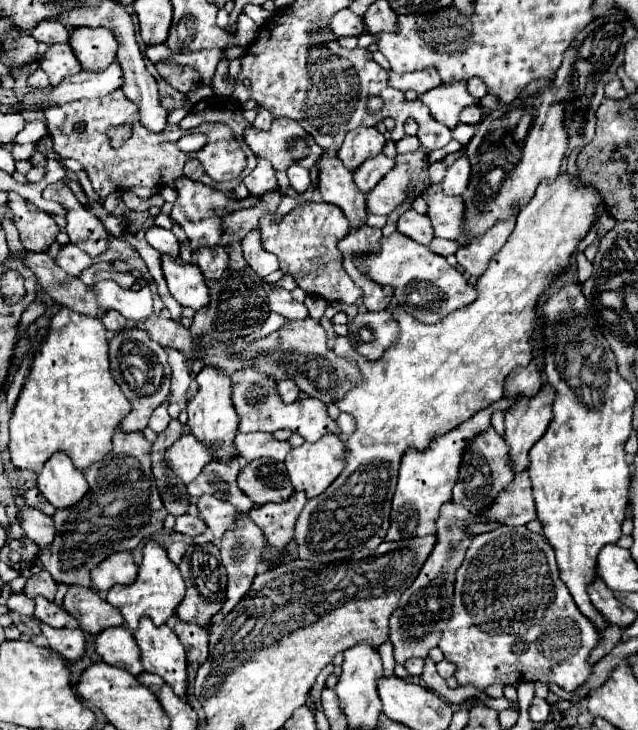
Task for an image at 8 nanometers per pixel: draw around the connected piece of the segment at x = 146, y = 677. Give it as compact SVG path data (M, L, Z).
M148 672L140 674L140 676L138 676L138 680L140 680L140 682L142 682L146 688L150 688L154 694L158 694L158 692L160 692L160 688L164 686L164 684L162 684L162 680L160 680L158 676L154 676L154 674L148 674Z

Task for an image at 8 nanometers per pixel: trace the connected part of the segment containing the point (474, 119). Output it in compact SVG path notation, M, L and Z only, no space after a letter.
M478 104L464 108L460 114L460 122L464 122L464 124L478 124L480 120L482 120L482 106L478 106Z

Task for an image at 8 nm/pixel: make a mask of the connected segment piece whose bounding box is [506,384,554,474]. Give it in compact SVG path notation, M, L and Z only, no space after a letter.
M544 384L536 396L522 398L506 410L506 444L510 446L516 474L528 466L528 450L536 444L536 438L544 436L548 422L552 422L552 398L552 386Z

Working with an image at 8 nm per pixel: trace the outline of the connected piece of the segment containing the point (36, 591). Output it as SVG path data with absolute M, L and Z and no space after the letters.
M42 570L40 574L32 574L28 580L26 580L26 586L22 590L28 598L36 598L36 596L44 596L48 600L54 600L56 596L56 582L52 580L52 576Z

